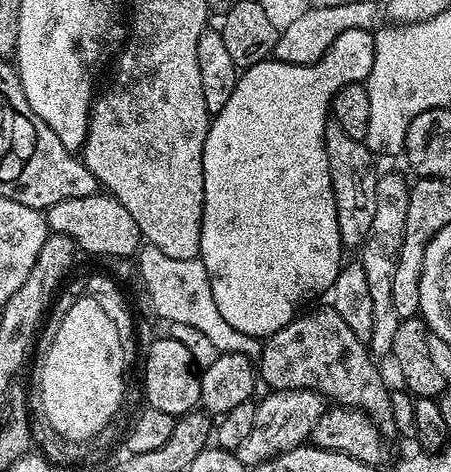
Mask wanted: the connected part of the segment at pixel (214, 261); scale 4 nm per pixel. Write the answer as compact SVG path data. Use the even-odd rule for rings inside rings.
M348 29L348 33L340 33L332 45L315 63L301 67L291 63L282 63L273 57L263 63L245 68L239 74L236 89L232 89L232 97L228 97L224 109L220 109L210 120L208 137L204 141L202 164L204 165L204 213L202 214L202 232L200 233L200 258L212 285L212 297L216 297L216 309L220 309L220 317L232 325L240 333L253 339L266 340L269 335L284 329L299 314L298 302L313 291L329 292L334 286L339 271L344 266L344 248L340 237L340 225L336 223L336 201L332 193L332 177L328 169L328 153L326 152L326 125L332 115L332 104L335 93L349 83L360 83L372 73L374 60L374 36L367 29Z

